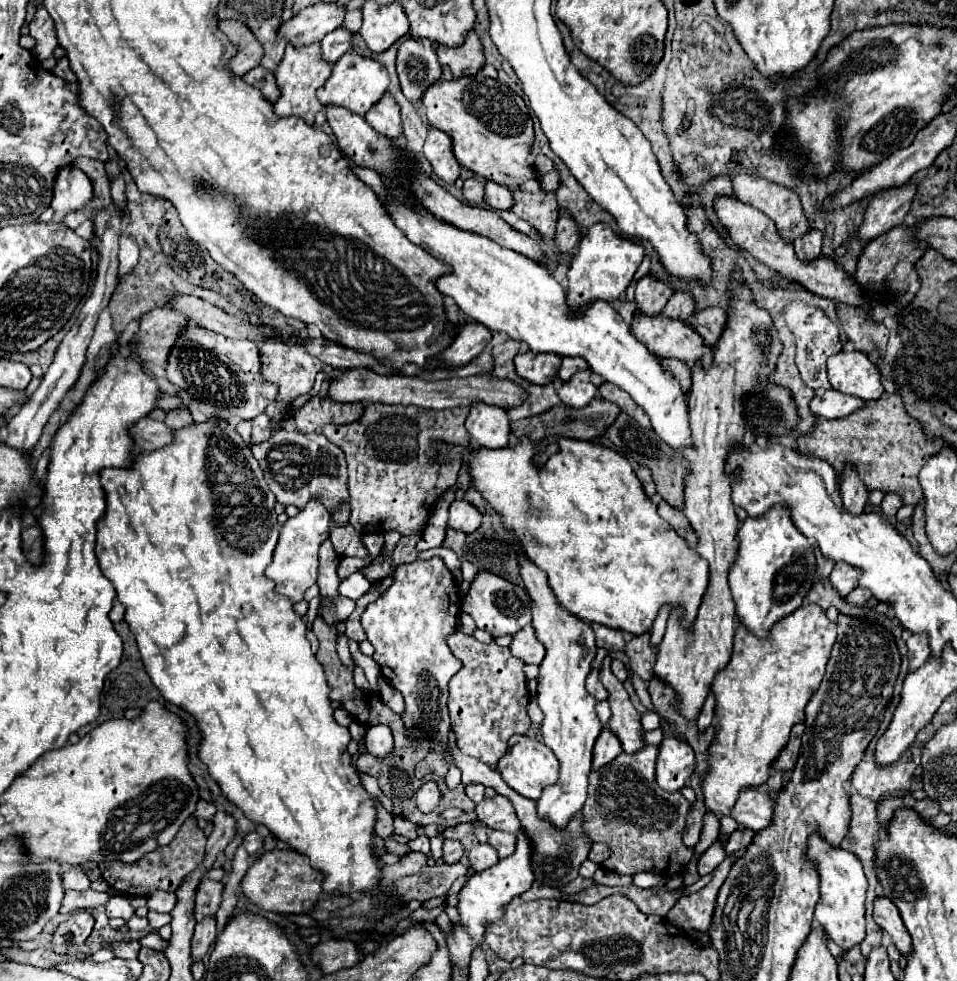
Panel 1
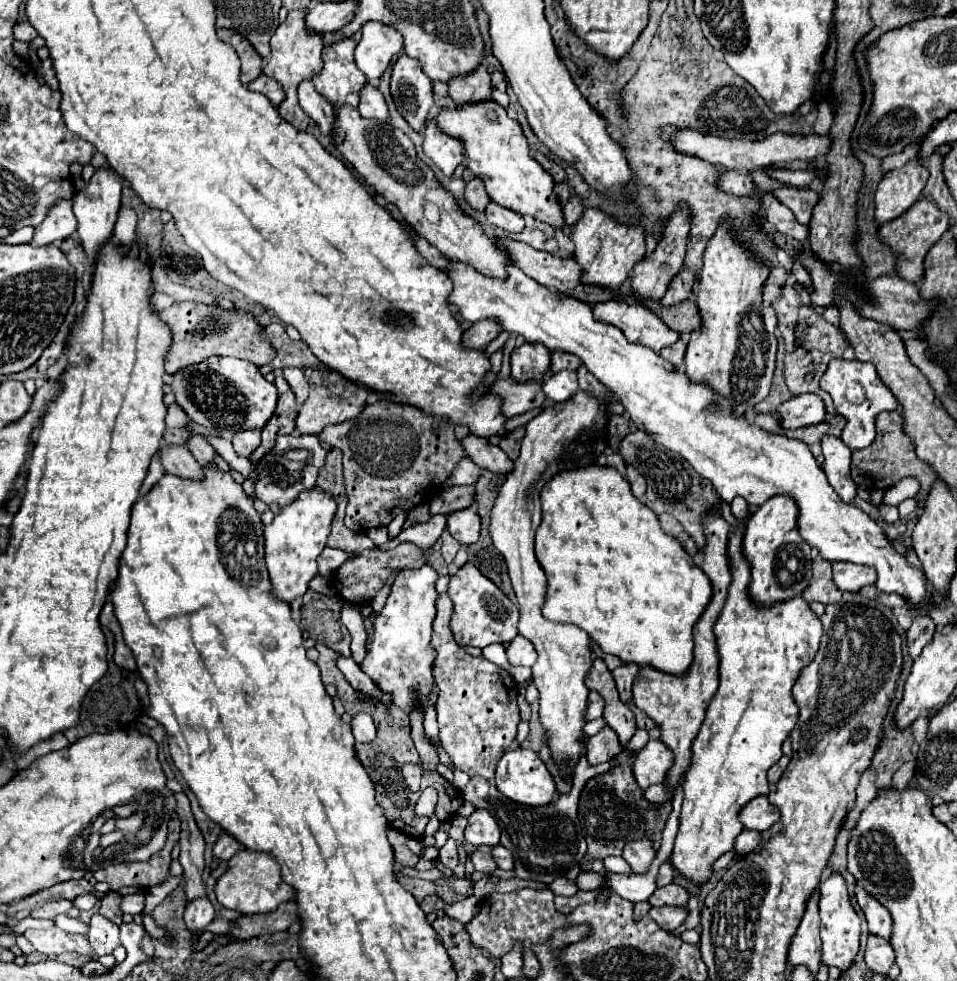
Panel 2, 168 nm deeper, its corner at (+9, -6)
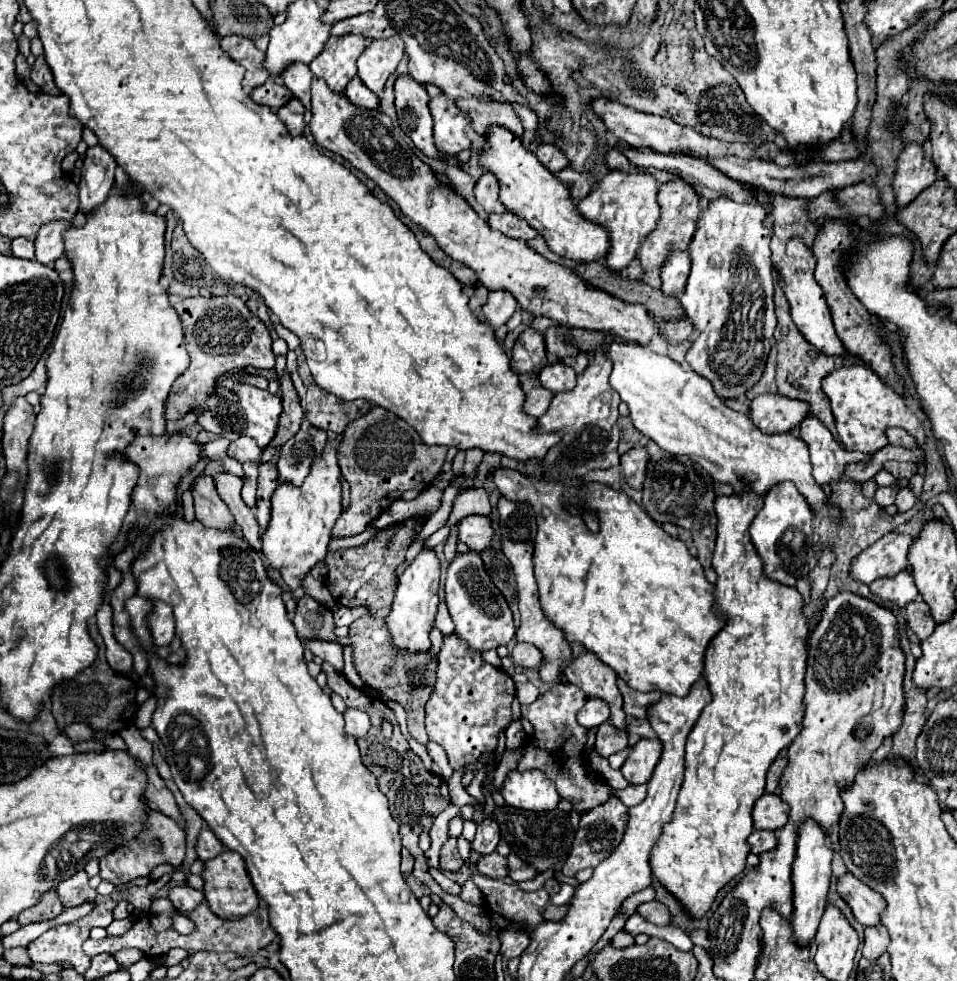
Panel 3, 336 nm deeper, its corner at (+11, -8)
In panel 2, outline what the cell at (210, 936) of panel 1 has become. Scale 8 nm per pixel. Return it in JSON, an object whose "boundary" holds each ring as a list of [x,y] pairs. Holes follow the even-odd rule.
{"boundary":[[[208,896],[204,898],[194,898],[186,902],[186,910],[184,910],[184,922],[188,926],[188,930],[200,930],[206,928],[212,920],[214,920],[214,906],[210,902]]]}

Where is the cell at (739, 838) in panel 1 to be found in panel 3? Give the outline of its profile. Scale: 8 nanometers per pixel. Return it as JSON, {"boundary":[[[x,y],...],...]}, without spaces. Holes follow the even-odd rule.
{"boundary":[[[754,830],[748,838],[748,846],[752,854],[762,854],[766,850],[772,850],[776,842],[776,836],[772,830]]]}

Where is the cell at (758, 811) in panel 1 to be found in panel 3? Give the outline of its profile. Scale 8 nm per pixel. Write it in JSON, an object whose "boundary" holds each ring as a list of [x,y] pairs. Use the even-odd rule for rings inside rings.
{"boundary":[[[764,794],[754,804],[752,820],[756,830],[782,828],[788,822],[788,804],[784,804],[776,794]]]}

